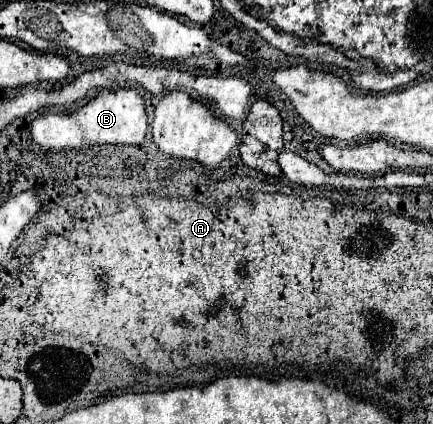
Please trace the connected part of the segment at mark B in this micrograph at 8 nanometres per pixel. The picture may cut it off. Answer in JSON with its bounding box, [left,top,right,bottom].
[32,90,146,152]

